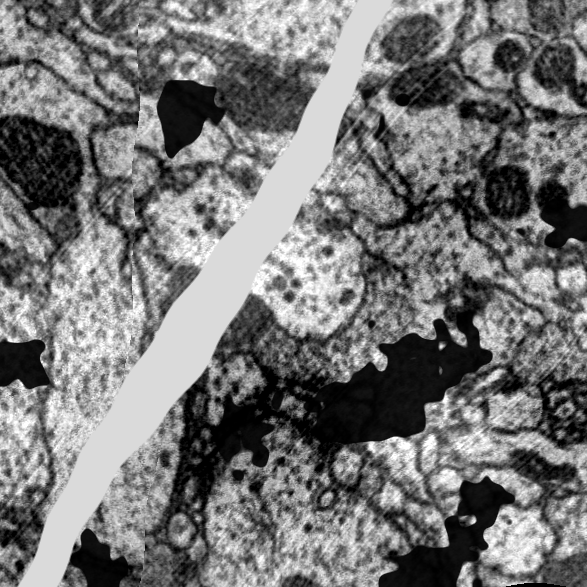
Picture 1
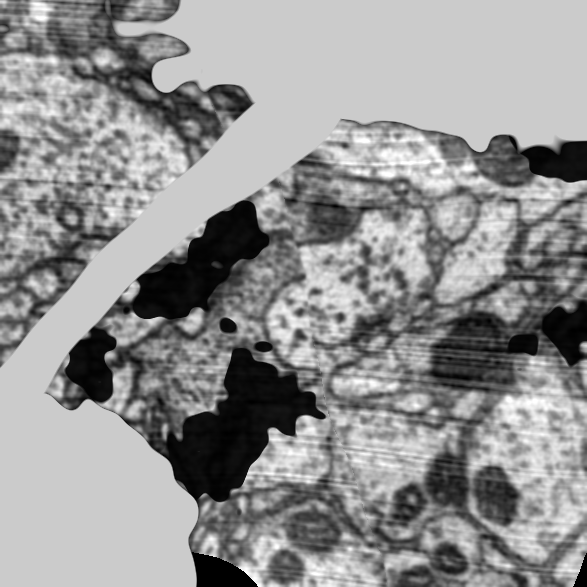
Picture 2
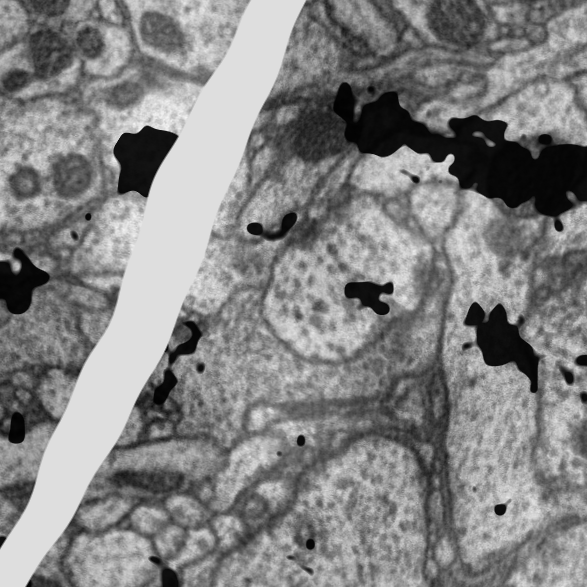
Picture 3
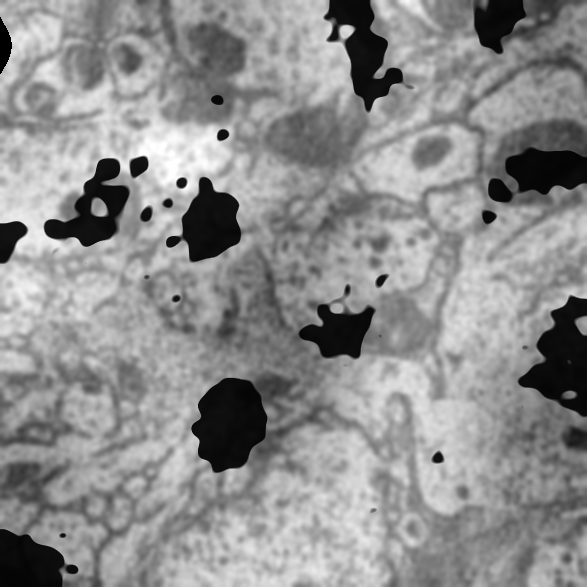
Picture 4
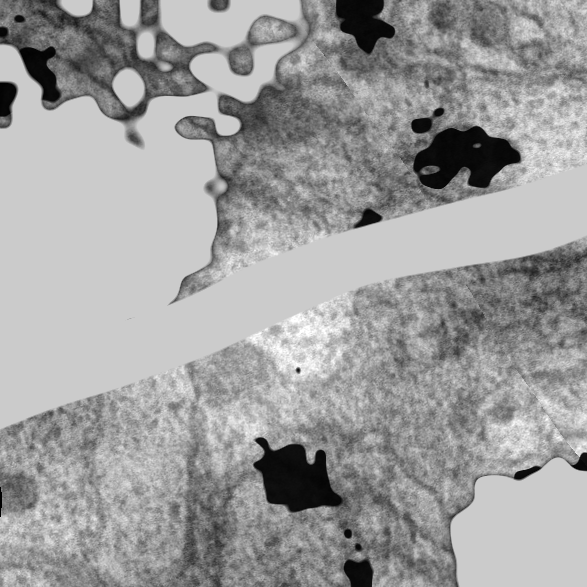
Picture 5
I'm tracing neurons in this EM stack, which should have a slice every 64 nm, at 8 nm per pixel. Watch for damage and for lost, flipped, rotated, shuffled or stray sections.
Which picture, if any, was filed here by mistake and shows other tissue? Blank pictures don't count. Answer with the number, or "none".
none

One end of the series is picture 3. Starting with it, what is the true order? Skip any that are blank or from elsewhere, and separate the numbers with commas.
3, 2, 1, 5, 4

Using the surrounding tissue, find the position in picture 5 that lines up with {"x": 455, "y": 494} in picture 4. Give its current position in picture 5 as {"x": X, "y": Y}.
{"x": 148, "y": 548}

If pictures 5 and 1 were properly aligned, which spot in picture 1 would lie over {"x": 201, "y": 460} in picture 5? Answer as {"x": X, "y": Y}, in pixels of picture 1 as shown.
{"x": 199, "y": 408}

